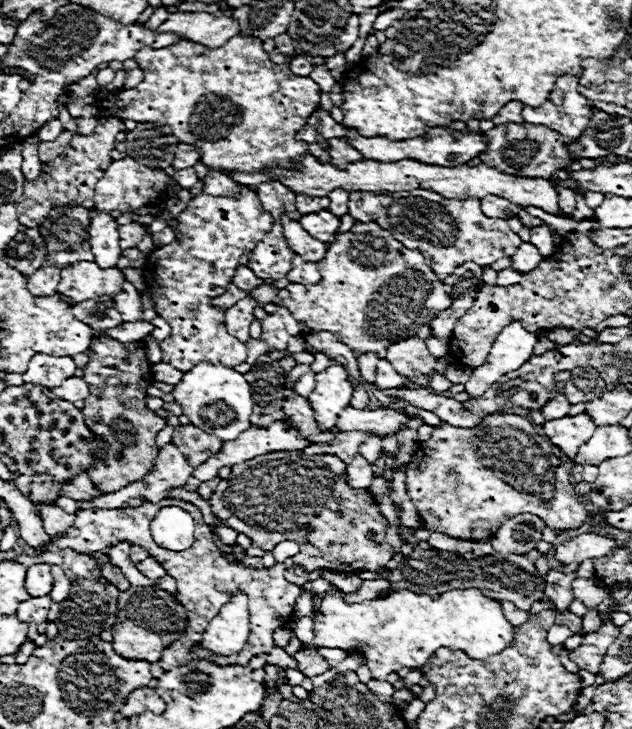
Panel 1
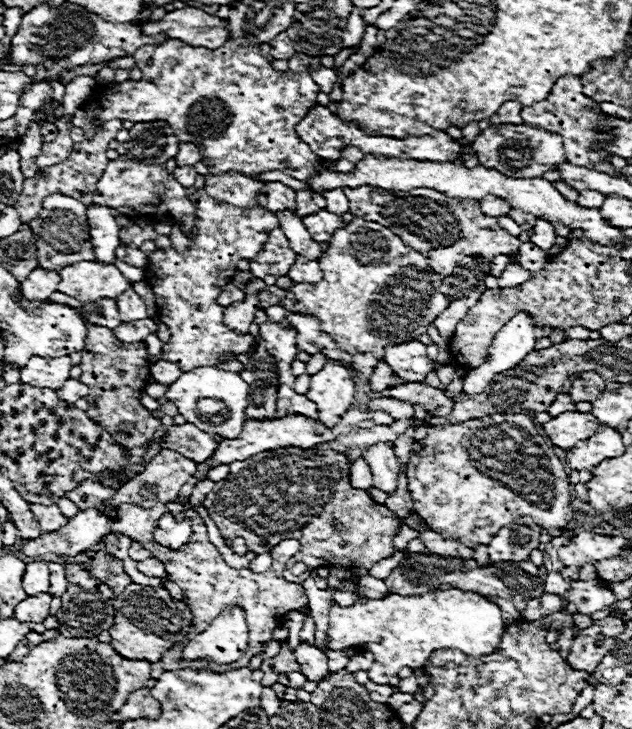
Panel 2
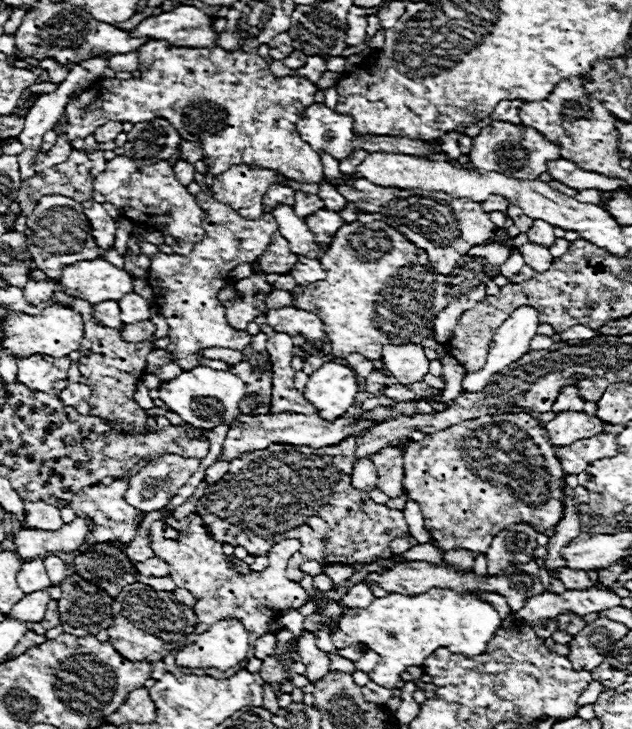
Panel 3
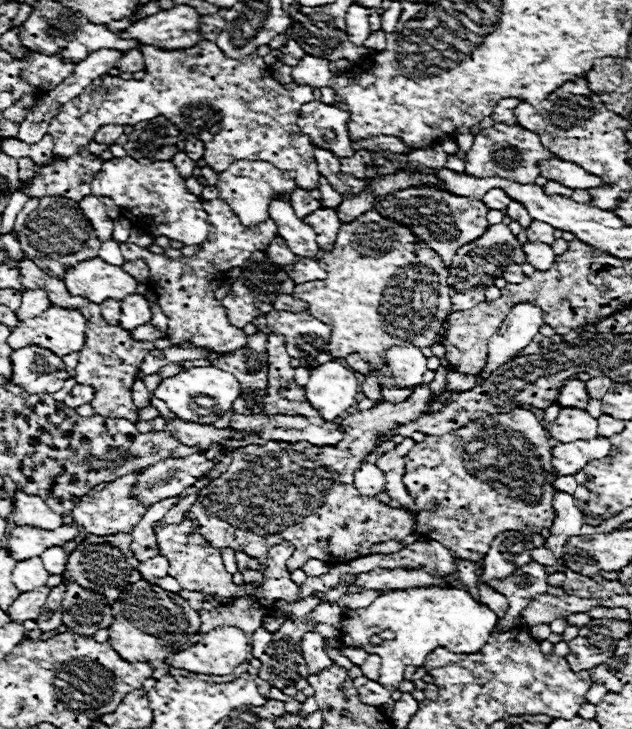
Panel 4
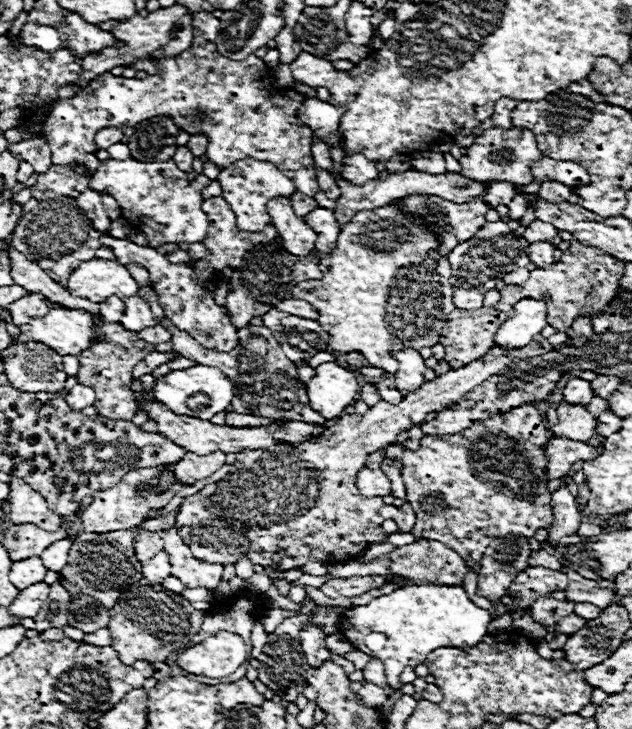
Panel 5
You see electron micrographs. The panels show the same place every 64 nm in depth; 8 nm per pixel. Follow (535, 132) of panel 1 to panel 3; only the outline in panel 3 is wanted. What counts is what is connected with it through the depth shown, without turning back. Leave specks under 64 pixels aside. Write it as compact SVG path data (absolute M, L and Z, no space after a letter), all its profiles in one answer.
M494 120L490 126L482 128L480 134L474 138L474 146L468 156L470 156L470 168L480 174L500 172L518 180L536 180L546 170L548 160L560 158L560 150L552 142L546 142L542 134L538 134L538 130Z

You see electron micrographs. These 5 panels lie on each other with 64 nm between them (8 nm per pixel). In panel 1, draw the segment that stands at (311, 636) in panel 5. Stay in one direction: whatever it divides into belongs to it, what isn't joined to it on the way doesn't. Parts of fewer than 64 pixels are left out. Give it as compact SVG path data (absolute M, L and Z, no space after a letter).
M300 648L296 654L294 654L296 662L298 662L298 670L312 678L312 676L318 676L318 674L324 674L330 666L328 662L318 654L318 650L310 650L310 648Z

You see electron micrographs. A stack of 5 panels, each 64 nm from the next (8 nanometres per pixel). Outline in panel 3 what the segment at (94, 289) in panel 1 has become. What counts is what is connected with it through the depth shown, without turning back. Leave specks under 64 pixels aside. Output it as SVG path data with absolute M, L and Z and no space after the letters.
M96 258L66 266L60 282L66 294L98 304L104 300L120 300L124 294L132 292L134 278L110 262Z

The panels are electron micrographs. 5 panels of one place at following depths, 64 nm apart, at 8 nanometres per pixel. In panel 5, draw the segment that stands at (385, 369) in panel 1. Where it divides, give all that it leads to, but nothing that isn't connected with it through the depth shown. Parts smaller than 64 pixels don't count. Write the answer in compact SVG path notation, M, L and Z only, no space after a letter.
M364 384L362 390L360 390L360 400L366 402L366 404L372 408L372 406L380 400L380 394L378 394L376 386L374 386L374 384Z

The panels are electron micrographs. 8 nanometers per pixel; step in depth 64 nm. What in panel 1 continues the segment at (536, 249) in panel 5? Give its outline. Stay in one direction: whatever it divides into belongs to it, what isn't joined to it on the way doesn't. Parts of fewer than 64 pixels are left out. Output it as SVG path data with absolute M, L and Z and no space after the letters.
M522 242L522 246L518 246L514 258L512 258L512 266L520 272L528 272L538 268L538 264L544 260L544 256L538 252L538 248L530 242Z

